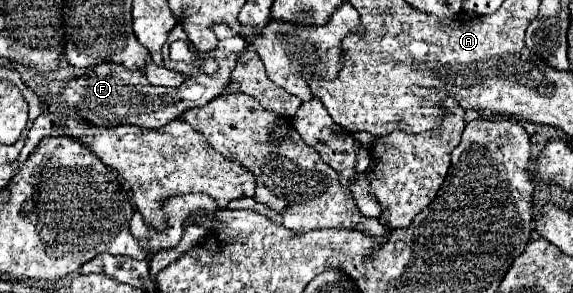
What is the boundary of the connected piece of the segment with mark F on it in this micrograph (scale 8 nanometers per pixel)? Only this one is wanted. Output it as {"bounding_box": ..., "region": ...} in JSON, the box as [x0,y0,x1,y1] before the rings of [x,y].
{"bounding_box":[60,35,246,129],"region":[[[240,35],[220,37],[220,43],[210,53],[198,53],[200,57],[212,57],[218,61],[220,69],[214,77],[204,77],[196,67],[184,65],[186,81],[178,89],[170,87],[152,87],[146,81],[146,75],[142,71],[126,69],[118,63],[102,63],[100,67],[88,69],[78,79],[70,81],[64,91],[60,93],[62,103],[68,107],[74,107],[78,115],[94,125],[138,125],[146,129],[160,129],[162,125],[174,121],[184,111],[192,107],[202,107],[208,101],[220,97],[230,83],[230,73],[234,71],[238,63],[238,53],[242,53],[246,47],[246,41]]]}

